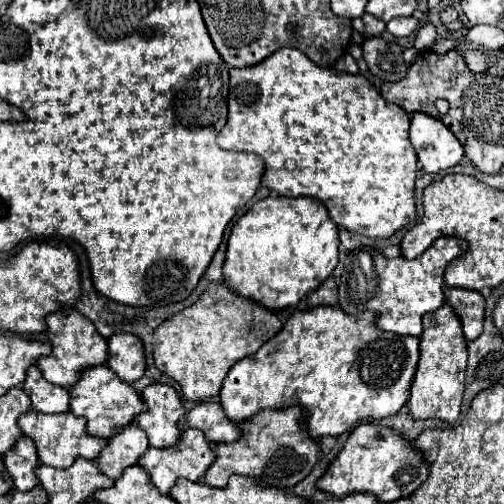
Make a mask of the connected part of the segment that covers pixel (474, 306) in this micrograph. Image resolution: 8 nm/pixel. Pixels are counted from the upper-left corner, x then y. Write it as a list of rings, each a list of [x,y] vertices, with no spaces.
[[[446,287],[444,295],[446,295],[446,303],[460,317],[466,341],[476,339],[482,333],[482,321],[484,321],[484,297],[482,297],[482,293]]]

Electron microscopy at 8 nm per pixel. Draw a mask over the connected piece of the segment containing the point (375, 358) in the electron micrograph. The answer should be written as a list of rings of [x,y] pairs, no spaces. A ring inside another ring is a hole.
[[[308,309],[296,311],[284,323],[280,333],[266,341],[258,353],[234,364],[220,391],[220,403],[226,417],[234,423],[246,421],[260,409],[302,407],[310,413],[308,431],[312,439],[342,435],[362,419],[382,419],[396,415],[408,399],[408,389],[418,363],[418,339],[386,333],[372,325],[372,313],[344,315],[342,309]]]

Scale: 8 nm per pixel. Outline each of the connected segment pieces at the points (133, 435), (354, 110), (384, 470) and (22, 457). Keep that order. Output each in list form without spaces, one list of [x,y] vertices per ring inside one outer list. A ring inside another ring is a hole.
[[[126,425],[116,429],[116,435],[106,439],[106,445],[100,451],[100,457],[96,459],[96,465],[100,473],[104,473],[110,479],[116,479],[126,467],[136,465],[138,457],[146,449],[148,449],[146,433],[136,425]]]
[[[280,49],[276,53],[272,53],[272,57],[266,57],[264,61],[260,61],[258,65],[252,67],[234,67],[230,69],[230,95],[228,95],[228,123],[224,125],[224,129],[218,133],[216,141],[222,149],[232,149],[232,151],[252,151],[256,155],[260,155],[264,159],[264,181],[266,187],[276,191],[278,195],[284,197],[300,197],[300,195],[308,195],[308,197],[316,197],[320,199],[332,221],[352,233],[360,233],[366,237],[390,237],[394,235],[398,229],[406,227],[408,223],[414,221],[416,217],[416,203],[414,203],[414,177],[416,177],[416,153],[414,147],[410,145],[408,139],[408,127],[410,127],[410,117],[408,113],[404,113],[404,109],[400,109],[398,105],[392,105],[388,101],[384,101],[384,97],[378,93],[378,89],[362,75],[350,75],[344,71],[336,71],[332,67],[328,69],[320,69],[316,65],[312,65],[312,61],[308,61],[308,57],[304,57],[302,51],[298,49]],[[288,163],[294,163],[294,169],[290,169]]]
[[[362,423],[358,425],[348,441],[344,443],[338,457],[330,463],[326,473],[318,479],[316,487],[336,497],[344,497],[346,493],[372,493],[380,503],[390,503],[400,497],[412,495],[422,481],[428,477],[428,467],[418,451],[390,427]]]
[[[20,437],[14,447],[2,455],[4,467],[8,475],[12,477],[14,489],[26,491],[38,485],[38,479],[34,475],[34,469],[38,467],[38,457],[36,457],[36,447],[32,445],[32,439]]]

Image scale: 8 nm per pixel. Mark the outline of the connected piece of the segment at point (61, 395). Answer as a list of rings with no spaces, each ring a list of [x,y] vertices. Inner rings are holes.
[[[36,365],[28,367],[26,379],[20,385],[32,401],[32,409],[40,413],[64,413],[68,411],[68,389],[48,383]]]

